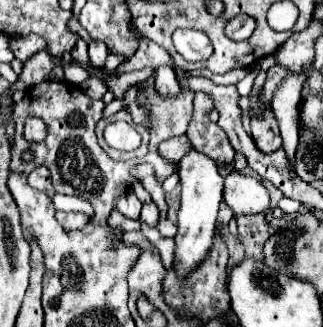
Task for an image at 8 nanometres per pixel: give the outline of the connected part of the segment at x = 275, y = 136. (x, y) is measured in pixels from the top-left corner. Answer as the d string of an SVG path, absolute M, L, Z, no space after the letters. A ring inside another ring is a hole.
M268 111L262 119L252 121L250 123L250 133L252 133L252 139L254 139L256 147L262 153L272 153L282 145L278 123L276 123L272 111Z

